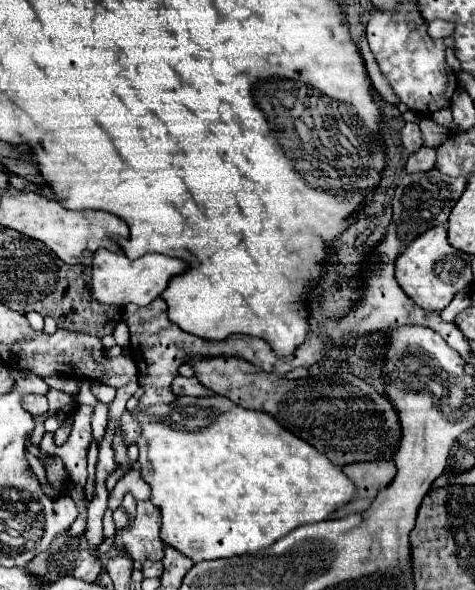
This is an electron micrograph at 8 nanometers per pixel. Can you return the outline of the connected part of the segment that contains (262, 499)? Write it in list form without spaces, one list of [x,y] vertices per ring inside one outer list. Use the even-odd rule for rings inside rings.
[[[212,395],[212,397],[176,397],[174,403],[162,403],[162,405],[152,405],[148,407],[148,411],[140,411],[140,401],[136,397],[132,397],[128,401],[128,411],[132,415],[136,415],[136,419],[140,419],[140,429],[142,435],[136,441],[140,455],[138,455],[138,471],[142,475],[142,479],[150,485],[150,501],[160,509],[162,513],[162,541],[170,547],[174,547],[176,551],[180,551],[182,555],[186,555],[188,559],[192,559],[194,563],[206,561],[206,559],[224,559],[224,557],[234,557],[234,555],[242,555],[242,553],[252,553],[252,551],[260,551],[270,547],[274,541],[278,541],[280,537],[284,537],[286,533],[290,533],[292,529],[296,529],[298,525],[312,523],[316,521],[324,521],[328,519],[328,515],[332,515],[336,509],[340,509],[342,505],[346,505],[352,499],[352,483],[350,479],[336,467],[332,465],[324,455],[320,455],[312,445],[304,443],[302,439],[298,439],[296,435],[292,435],[290,431],[286,431],[284,427],[280,427],[276,423],[276,419],[272,419],[272,415],[264,415],[264,411],[248,411],[242,409],[238,405],[234,405],[230,399],[224,399],[220,395]]]

